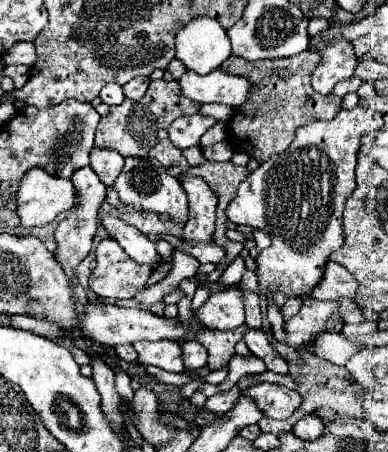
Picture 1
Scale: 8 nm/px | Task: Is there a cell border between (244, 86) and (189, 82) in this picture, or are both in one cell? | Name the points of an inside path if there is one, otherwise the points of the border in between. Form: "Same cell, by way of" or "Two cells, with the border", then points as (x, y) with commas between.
Same cell, by way of (234, 85)

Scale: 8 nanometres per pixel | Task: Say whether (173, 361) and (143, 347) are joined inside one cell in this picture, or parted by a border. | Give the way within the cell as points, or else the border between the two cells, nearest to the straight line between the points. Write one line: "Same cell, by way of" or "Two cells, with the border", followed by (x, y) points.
Same cell, by way of (157, 360)

